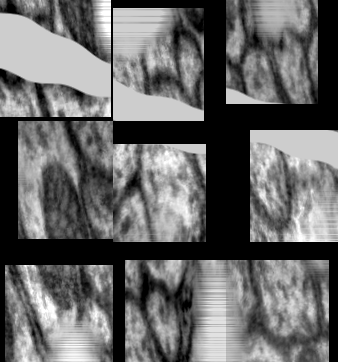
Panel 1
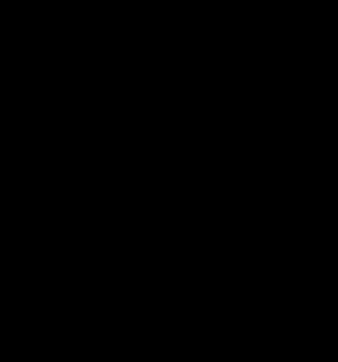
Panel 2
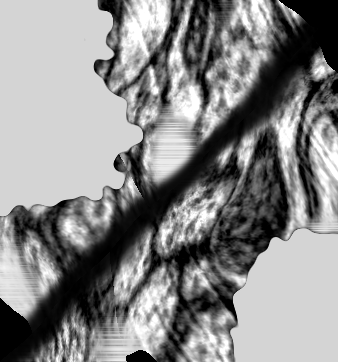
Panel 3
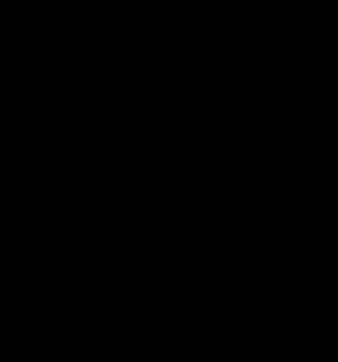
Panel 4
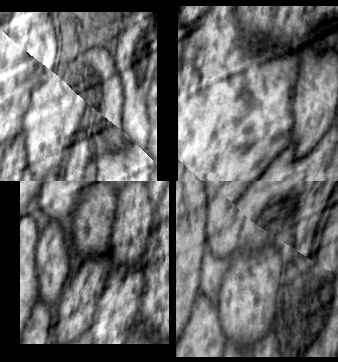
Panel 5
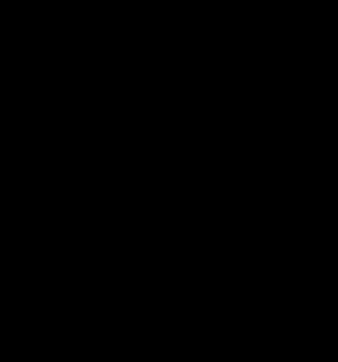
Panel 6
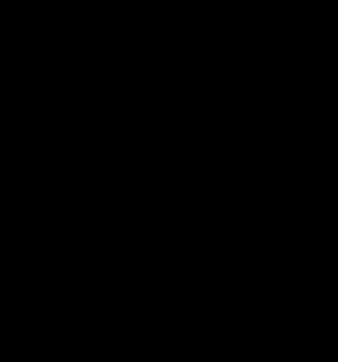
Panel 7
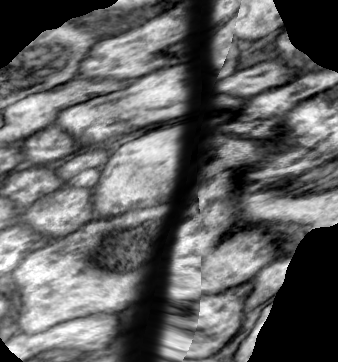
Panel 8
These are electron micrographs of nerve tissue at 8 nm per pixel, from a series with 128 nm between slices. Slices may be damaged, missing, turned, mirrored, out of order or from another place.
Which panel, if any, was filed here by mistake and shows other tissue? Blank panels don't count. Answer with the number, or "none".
none

